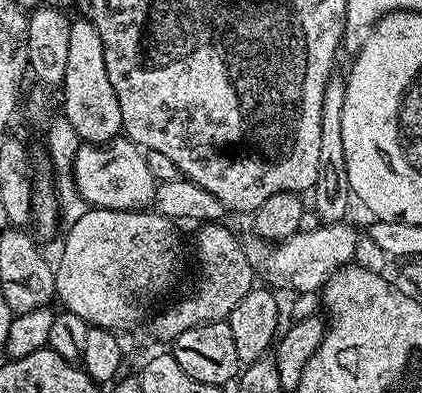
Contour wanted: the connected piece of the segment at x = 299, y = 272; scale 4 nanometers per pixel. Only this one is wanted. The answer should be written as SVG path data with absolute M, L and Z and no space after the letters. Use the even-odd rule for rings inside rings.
M349 222L321 224L316 227L306 227L291 238L276 241L272 246L260 236L249 234L249 237L244 237L243 240L247 262L251 262L254 273L260 279L262 276L266 280L262 281L270 289L286 288L289 292L316 293L332 272L345 267L354 259L359 239L359 233L349 225Z

